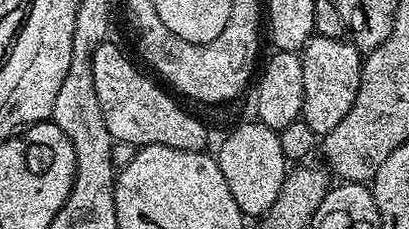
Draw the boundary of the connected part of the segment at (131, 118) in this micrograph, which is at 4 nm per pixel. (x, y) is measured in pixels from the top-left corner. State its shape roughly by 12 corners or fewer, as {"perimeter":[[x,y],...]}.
{"perimeter":[[113,43],[92,79],[110,136],[207,148],[206,124]]}

